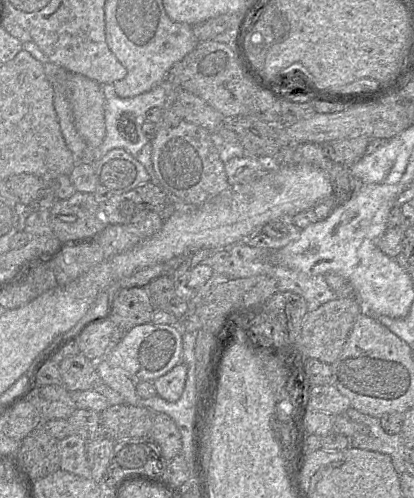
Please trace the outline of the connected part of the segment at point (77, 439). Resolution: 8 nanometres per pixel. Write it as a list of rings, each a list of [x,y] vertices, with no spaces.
[[[69,435],[58,441],[59,469],[91,479],[91,469],[86,456],[86,441],[78,435]]]

